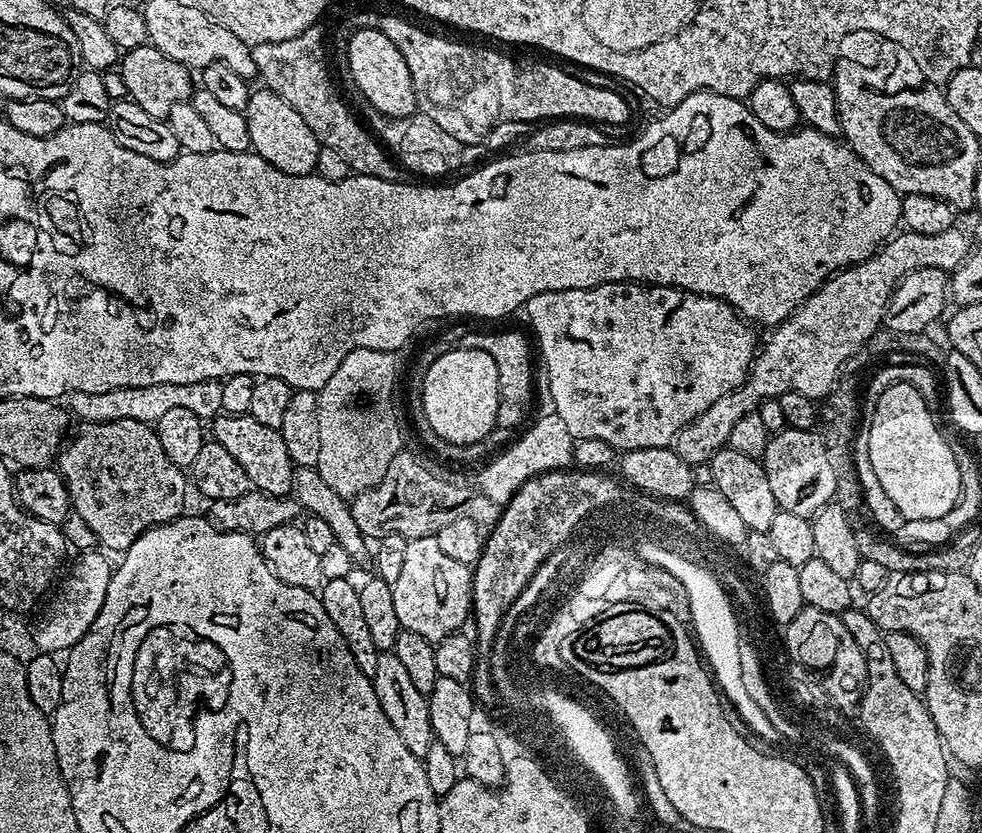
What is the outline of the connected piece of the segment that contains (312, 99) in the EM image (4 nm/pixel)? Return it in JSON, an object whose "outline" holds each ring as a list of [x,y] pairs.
{"outline":[[[313,26],[294,38],[286,38],[282,42],[262,42],[252,48],[252,57],[256,63],[256,76],[261,80],[263,87],[269,88],[274,94],[286,98],[294,110],[298,110],[299,116],[314,130],[314,138],[318,138],[321,148],[335,150],[341,158],[346,158],[349,169],[357,176],[369,176],[370,178],[382,178],[386,182],[401,182],[402,168],[390,155],[387,148],[376,139],[375,135],[362,123],[361,117],[356,116],[348,109],[346,101],[340,97],[332,76],[328,73],[328,60],[324,57],[324,36],[319,32],[319,27]]]}

